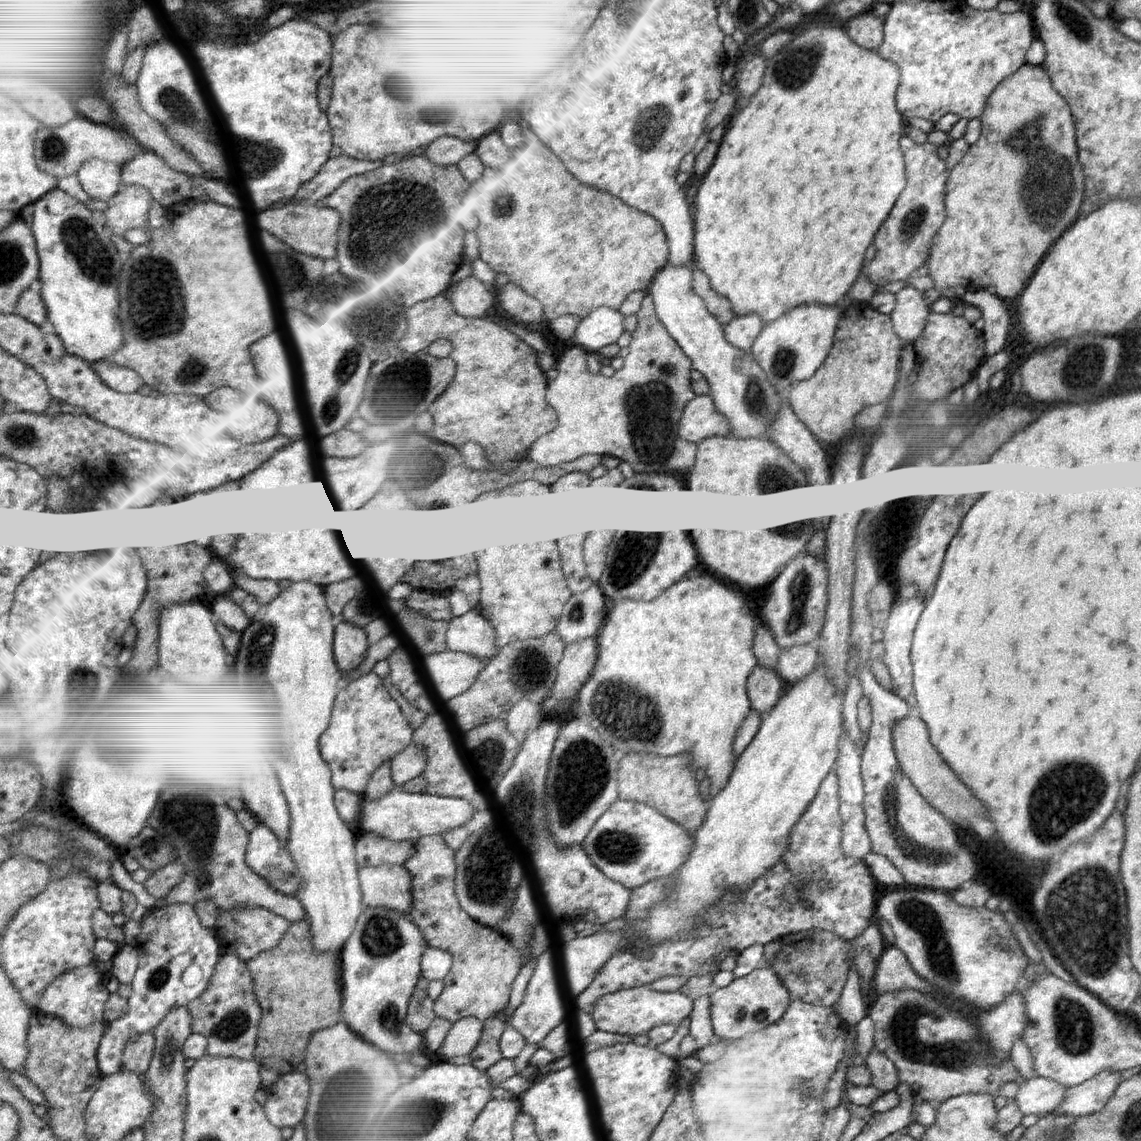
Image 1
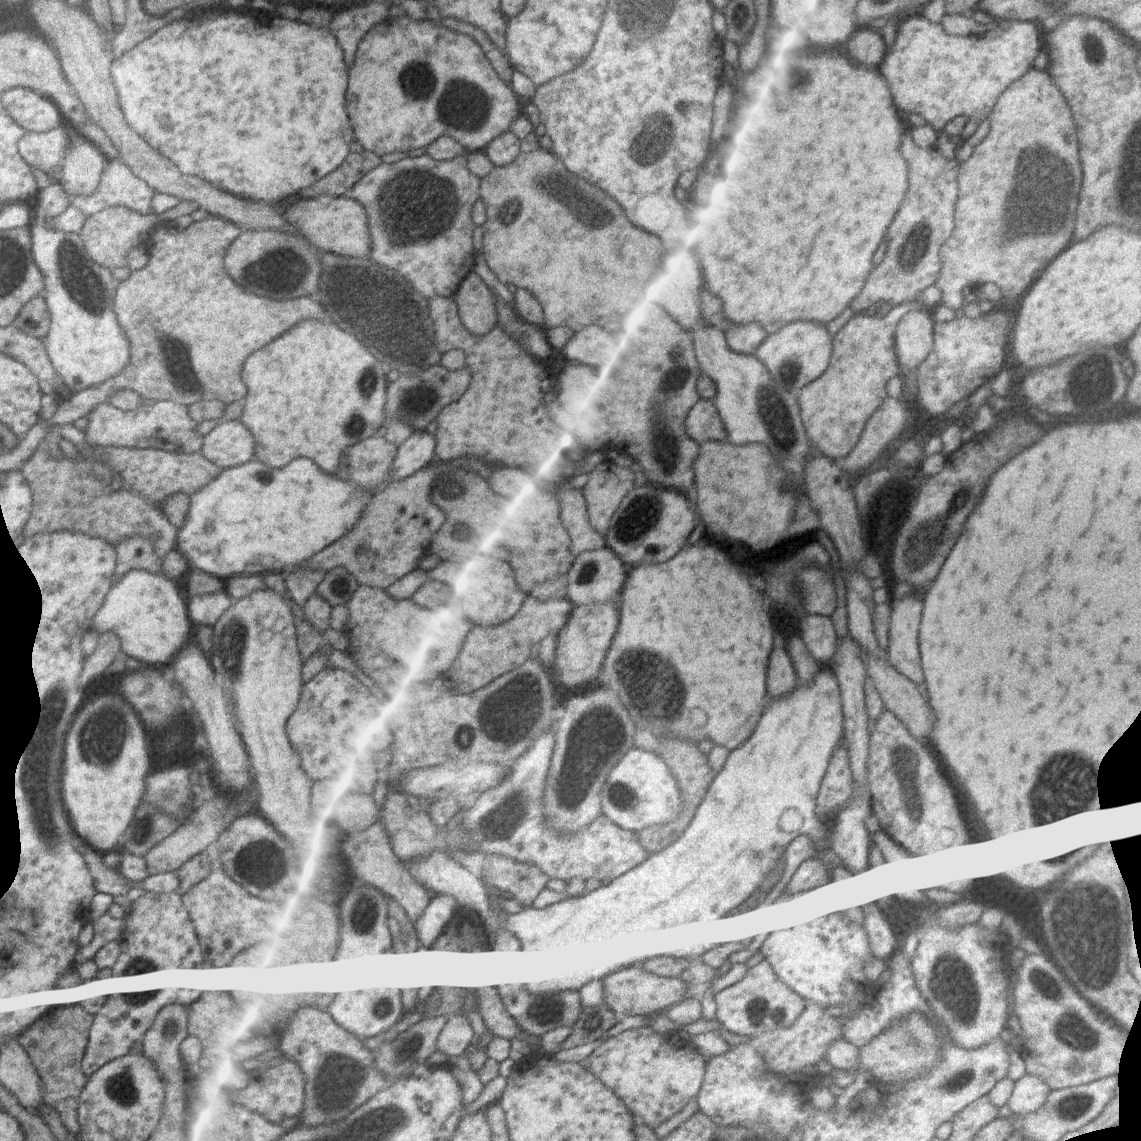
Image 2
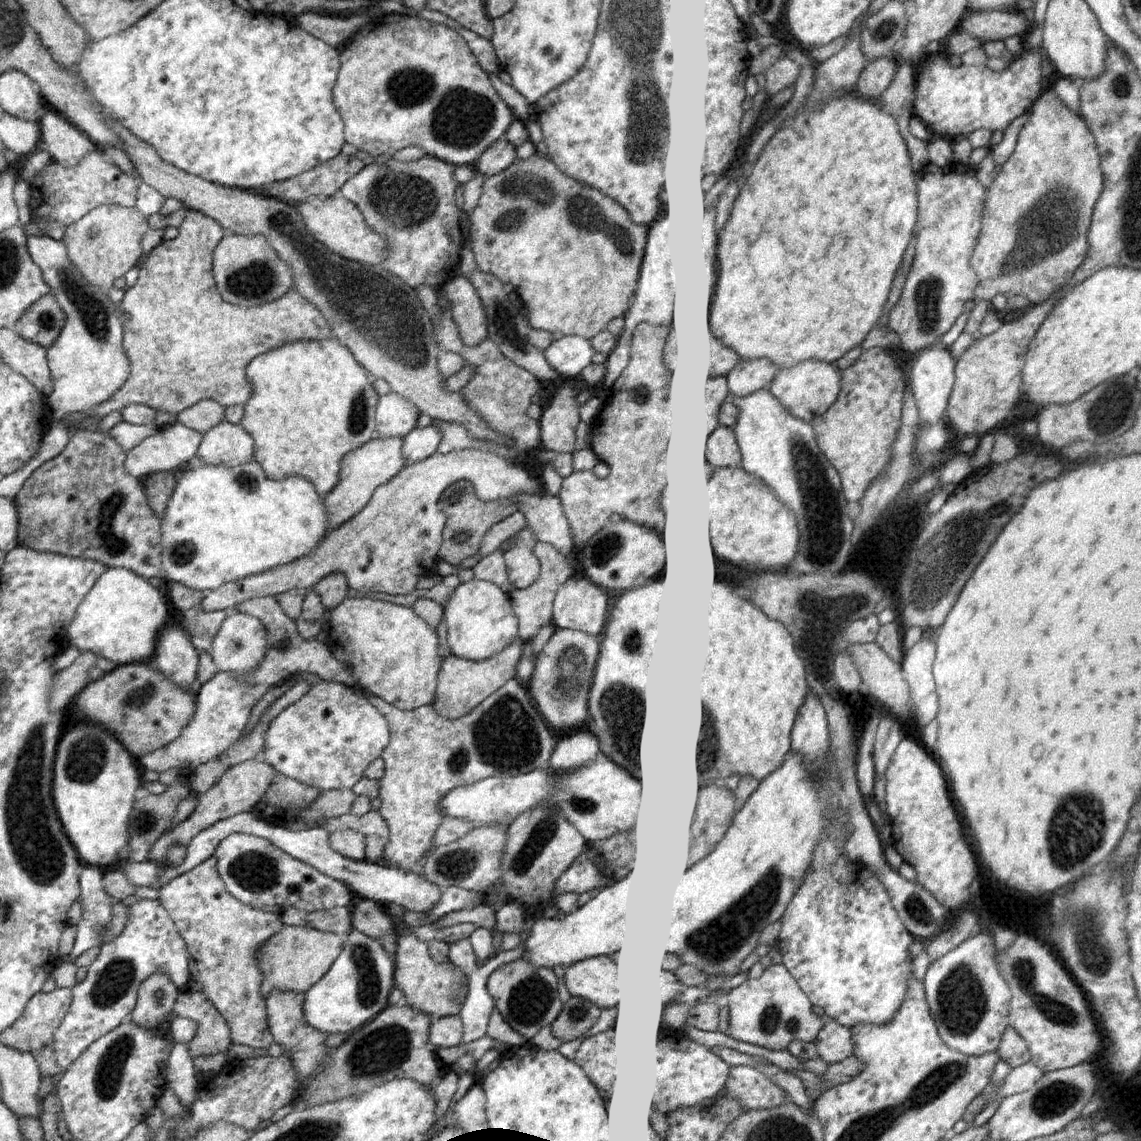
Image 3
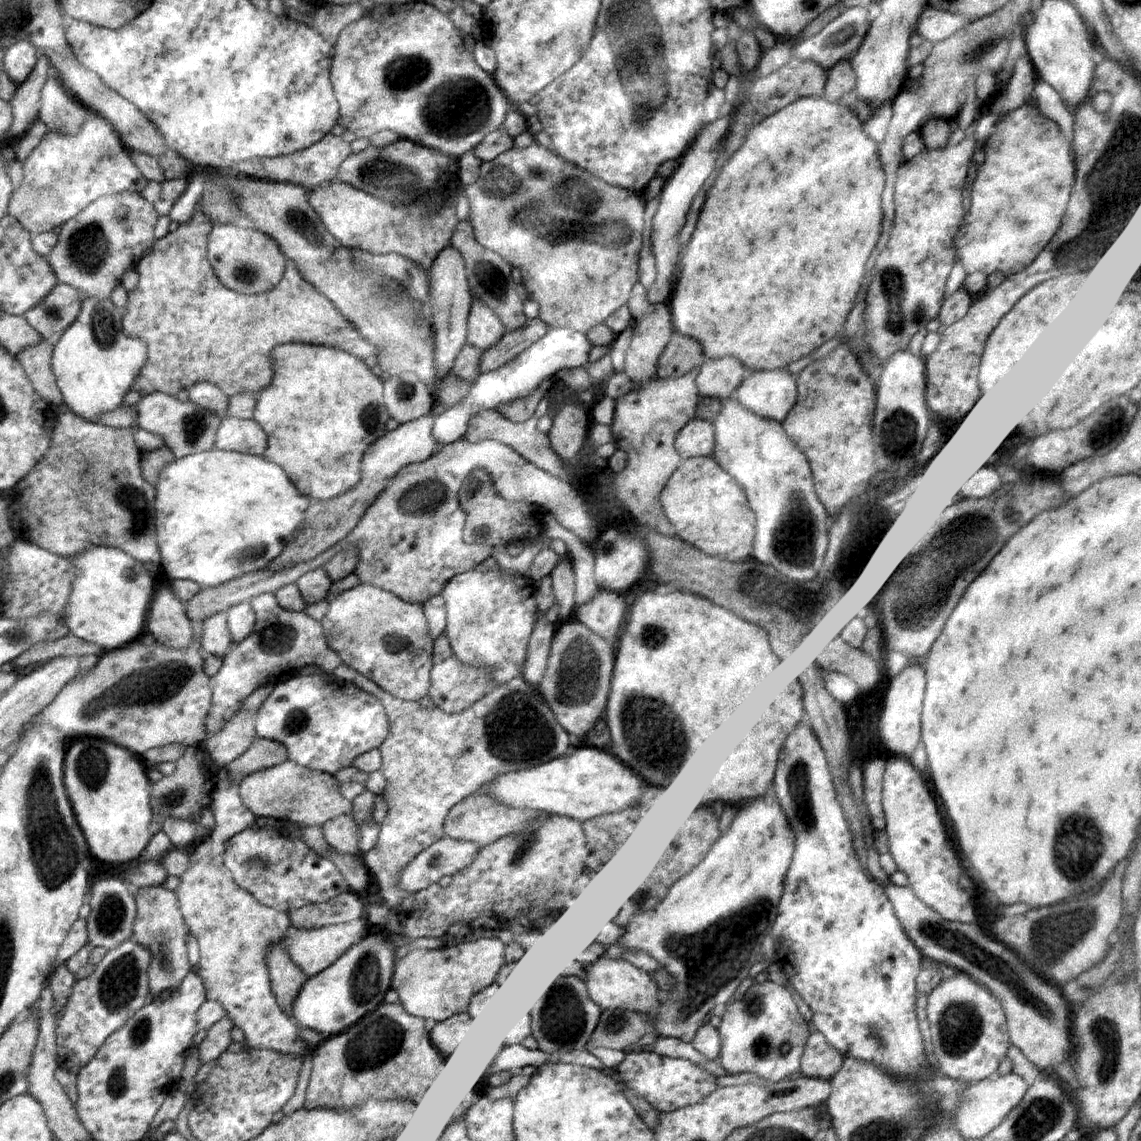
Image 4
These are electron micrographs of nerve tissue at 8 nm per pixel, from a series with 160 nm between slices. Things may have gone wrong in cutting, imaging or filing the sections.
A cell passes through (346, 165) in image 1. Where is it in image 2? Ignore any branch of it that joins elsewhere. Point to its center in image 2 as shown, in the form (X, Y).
(357, 164)

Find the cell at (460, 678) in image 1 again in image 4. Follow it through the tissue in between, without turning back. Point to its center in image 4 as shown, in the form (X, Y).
(385, 637)

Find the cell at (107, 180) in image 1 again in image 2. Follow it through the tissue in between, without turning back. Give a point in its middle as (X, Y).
(85, 165)

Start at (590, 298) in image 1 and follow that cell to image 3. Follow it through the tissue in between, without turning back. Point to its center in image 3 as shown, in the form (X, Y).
(576, 258)

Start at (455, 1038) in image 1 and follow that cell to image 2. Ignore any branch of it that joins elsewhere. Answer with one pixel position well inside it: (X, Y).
(458, 1037)

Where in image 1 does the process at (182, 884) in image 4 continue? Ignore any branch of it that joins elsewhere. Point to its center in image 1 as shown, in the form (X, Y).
(248, 932)

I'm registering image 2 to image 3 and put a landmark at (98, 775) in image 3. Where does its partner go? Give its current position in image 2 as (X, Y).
(114, 770)

